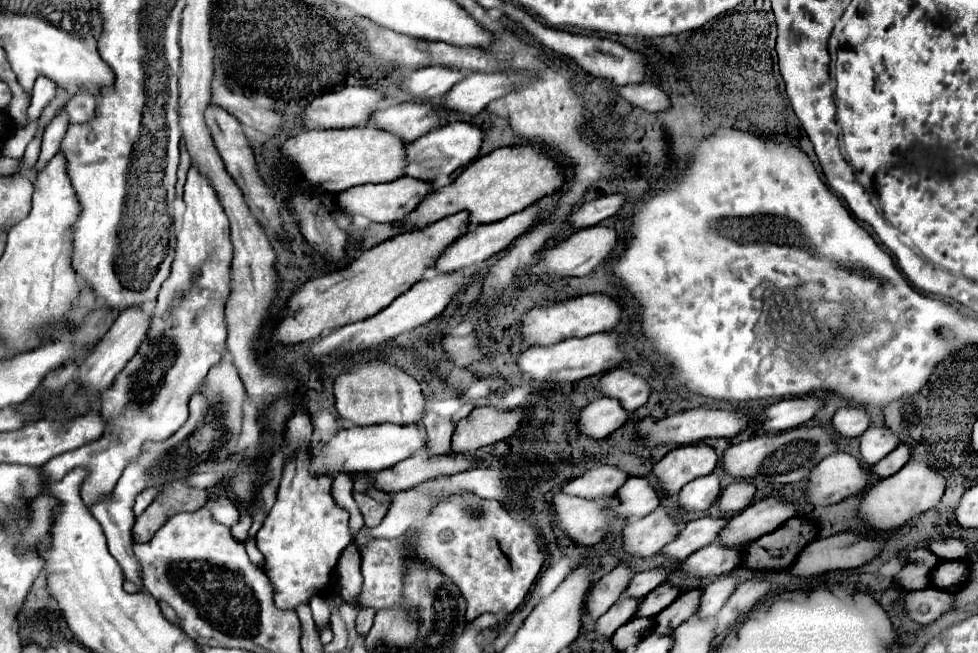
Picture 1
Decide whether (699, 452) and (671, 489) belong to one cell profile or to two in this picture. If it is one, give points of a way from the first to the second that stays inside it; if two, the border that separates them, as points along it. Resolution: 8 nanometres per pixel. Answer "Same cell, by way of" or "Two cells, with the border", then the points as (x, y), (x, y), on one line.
Same cell, by way of (671, 475)

